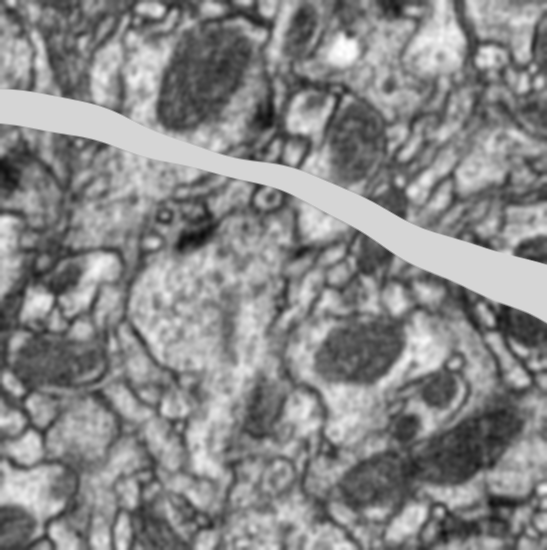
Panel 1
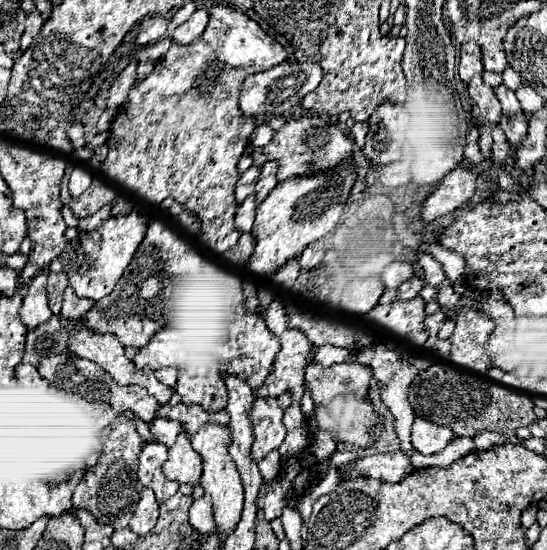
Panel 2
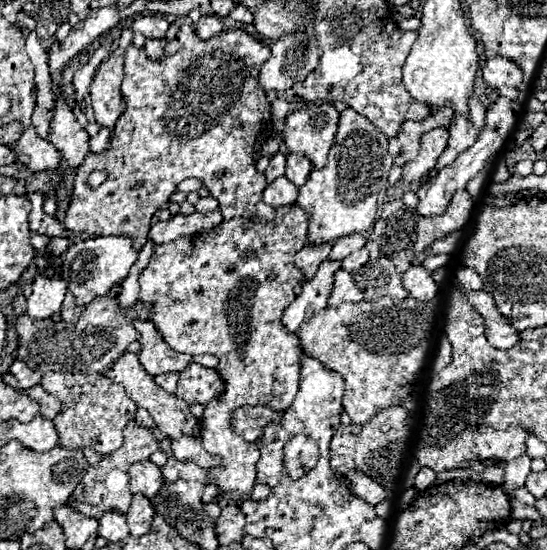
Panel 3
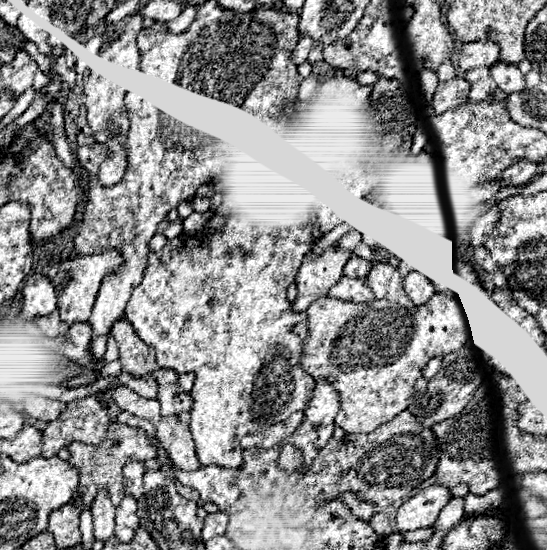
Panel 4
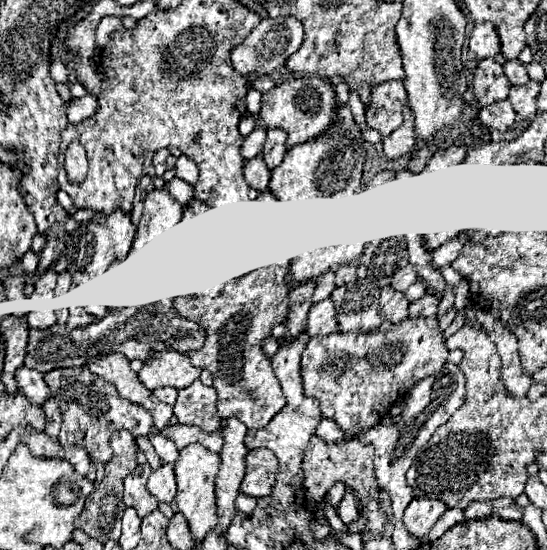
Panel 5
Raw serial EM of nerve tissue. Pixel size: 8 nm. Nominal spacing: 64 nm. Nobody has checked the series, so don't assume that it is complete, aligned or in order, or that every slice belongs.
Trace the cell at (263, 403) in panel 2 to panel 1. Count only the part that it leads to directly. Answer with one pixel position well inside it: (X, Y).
(280, 478)

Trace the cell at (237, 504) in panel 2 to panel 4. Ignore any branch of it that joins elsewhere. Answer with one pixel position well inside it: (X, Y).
(213, 305)

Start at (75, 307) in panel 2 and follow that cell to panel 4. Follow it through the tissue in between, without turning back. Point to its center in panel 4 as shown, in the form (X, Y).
(50, 326)

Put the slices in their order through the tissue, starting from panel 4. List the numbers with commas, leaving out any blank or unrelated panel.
4, 1, 3, 5, 2

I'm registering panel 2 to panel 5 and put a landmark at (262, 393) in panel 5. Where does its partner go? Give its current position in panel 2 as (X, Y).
(255, 344)

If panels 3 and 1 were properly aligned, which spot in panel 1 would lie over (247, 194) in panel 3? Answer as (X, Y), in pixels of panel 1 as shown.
(235, 199)

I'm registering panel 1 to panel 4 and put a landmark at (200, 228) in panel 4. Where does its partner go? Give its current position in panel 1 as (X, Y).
(194, 227)

